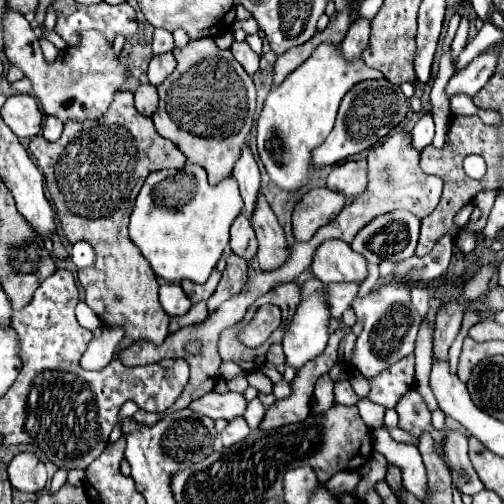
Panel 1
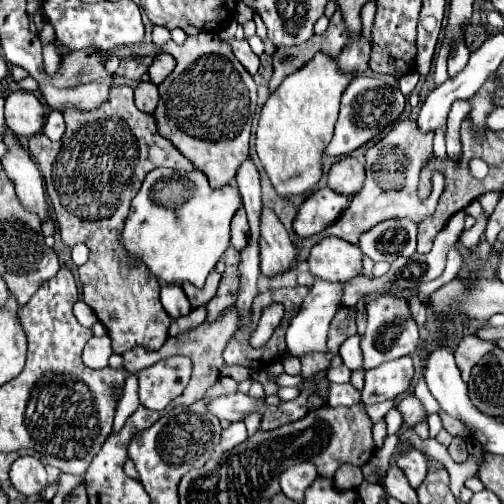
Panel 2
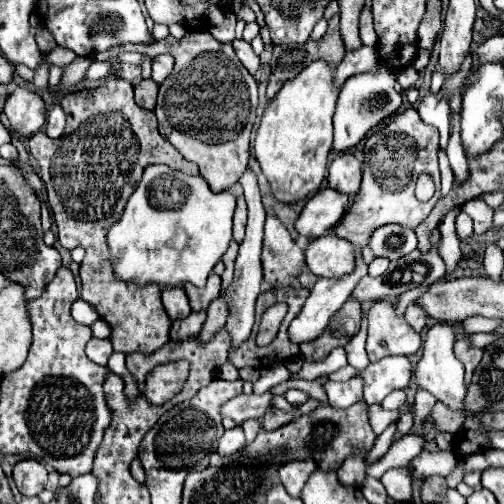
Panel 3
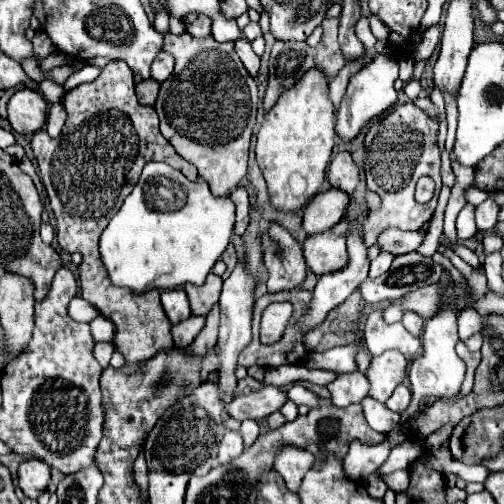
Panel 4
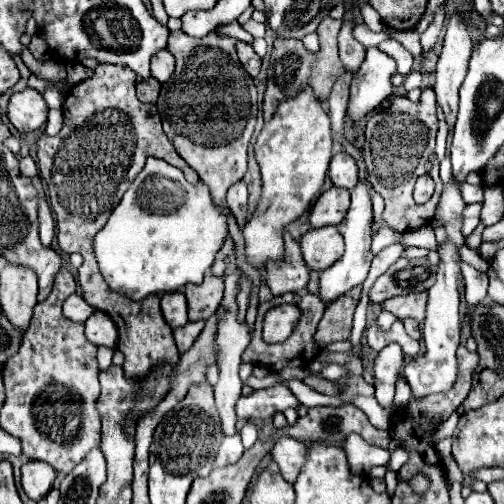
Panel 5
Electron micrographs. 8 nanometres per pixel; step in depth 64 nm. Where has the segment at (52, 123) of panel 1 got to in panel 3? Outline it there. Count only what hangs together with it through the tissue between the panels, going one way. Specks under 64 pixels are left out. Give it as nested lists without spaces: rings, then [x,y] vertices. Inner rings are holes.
[[[56,104],[52,110],[50,110],[50,114],[48,114],[48,122],[46,122],[46,128],[44,128],[44,132],[50,136],[50,138],[60,138],[62,136],[62,132],[64,132],[64,112],[62,112],[62,108]]]

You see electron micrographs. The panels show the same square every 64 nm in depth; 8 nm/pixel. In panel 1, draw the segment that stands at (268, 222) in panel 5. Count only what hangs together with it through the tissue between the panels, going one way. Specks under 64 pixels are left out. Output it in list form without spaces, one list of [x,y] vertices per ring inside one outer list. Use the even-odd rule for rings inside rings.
[[[320,44],[280,86],[270,90],[258,118],[258,154],[278,188],[298,190],[308,182],[312,148],[332,132],[340,100],[358,82],[373,79],[382,79],[382,74],[368,68],[362,60],[348,62],[336,44]]]

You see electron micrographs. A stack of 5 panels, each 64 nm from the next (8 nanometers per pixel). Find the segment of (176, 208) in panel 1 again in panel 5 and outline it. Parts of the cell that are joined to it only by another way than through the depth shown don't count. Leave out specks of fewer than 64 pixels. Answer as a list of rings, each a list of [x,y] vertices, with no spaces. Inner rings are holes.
[[[148,158],[142,172],[132,182],[130,190],[124,194],[122,202],[112,212],[106,226],[94,238],[94,252],[100,264],[102,276],[108,286],[128,298],[142,300],[148,294],[164,294],[182,290],[188,282],[202,284],[206,270],[214,264],[228,236],[228,216],[226,210],[212,202],[208,186],[204,182],[190,184],[184,174],[164,160]]]

